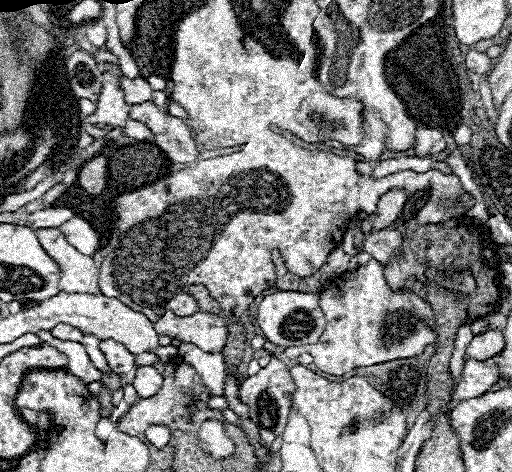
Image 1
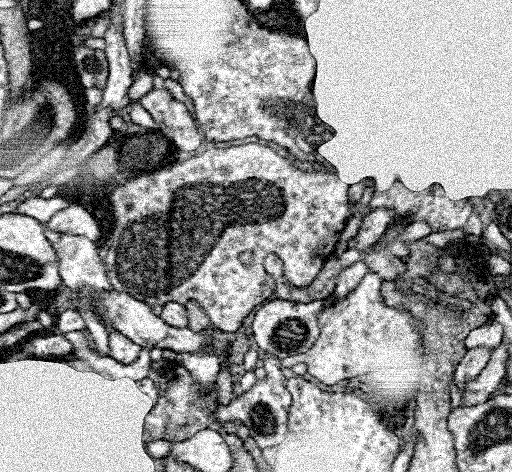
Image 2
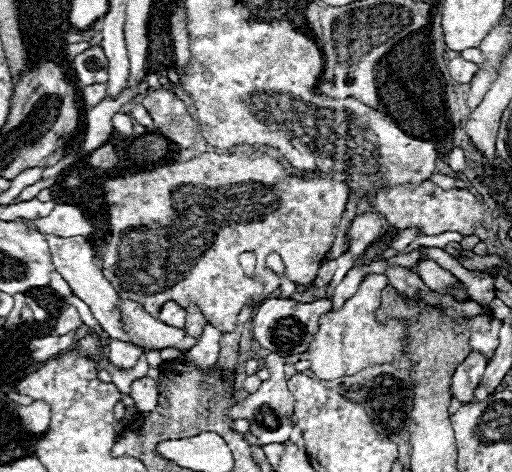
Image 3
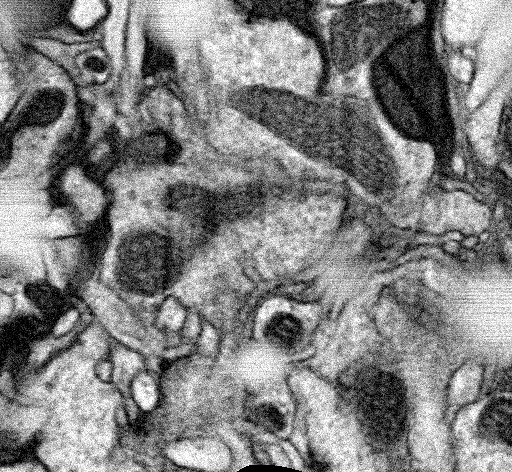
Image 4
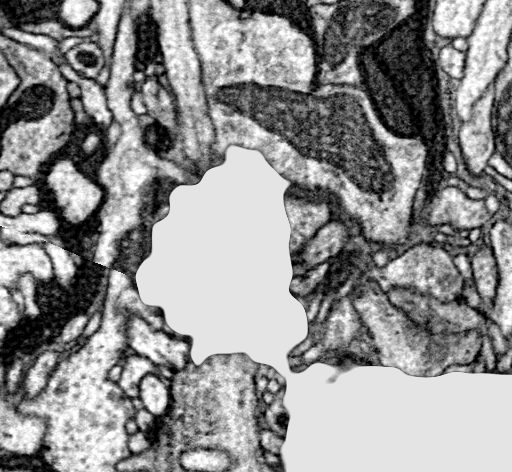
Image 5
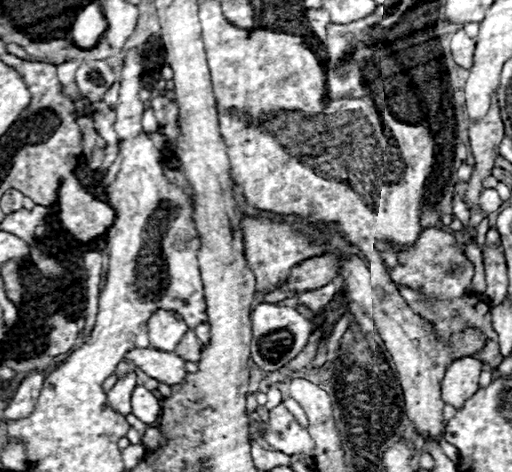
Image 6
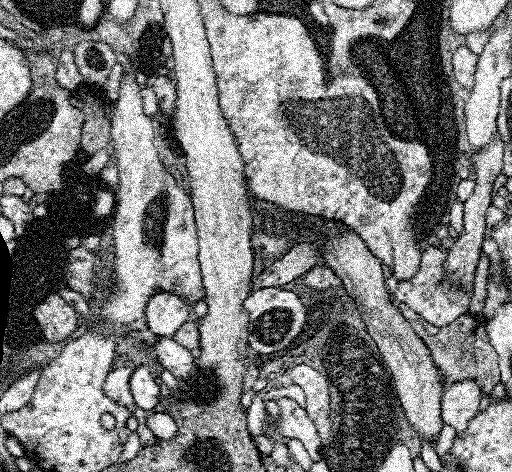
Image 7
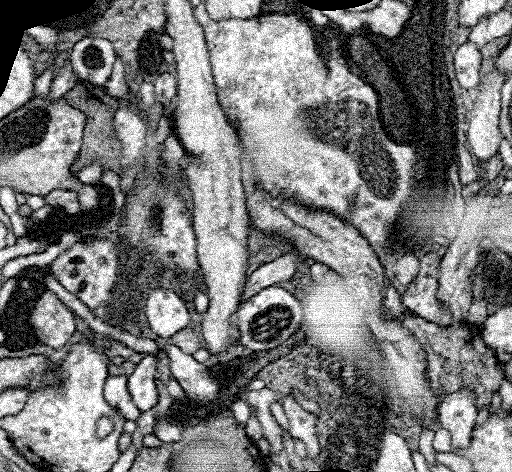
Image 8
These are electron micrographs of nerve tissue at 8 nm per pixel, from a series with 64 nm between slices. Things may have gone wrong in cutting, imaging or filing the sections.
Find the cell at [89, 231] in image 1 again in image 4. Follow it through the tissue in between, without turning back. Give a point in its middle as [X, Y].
[62, 223]

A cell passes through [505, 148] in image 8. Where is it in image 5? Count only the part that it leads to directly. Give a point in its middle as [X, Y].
[501, 166]

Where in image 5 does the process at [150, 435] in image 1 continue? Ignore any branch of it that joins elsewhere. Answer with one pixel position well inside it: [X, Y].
[196, 460]

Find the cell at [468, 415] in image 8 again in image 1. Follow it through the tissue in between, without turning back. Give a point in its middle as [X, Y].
[487, 346]

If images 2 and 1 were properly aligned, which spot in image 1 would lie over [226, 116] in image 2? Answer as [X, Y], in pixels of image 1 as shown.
[220, 127]

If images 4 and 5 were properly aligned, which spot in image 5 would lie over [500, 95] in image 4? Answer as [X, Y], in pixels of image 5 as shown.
[491, 91]

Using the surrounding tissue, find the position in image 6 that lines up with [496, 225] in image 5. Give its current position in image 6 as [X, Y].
[505, 213]

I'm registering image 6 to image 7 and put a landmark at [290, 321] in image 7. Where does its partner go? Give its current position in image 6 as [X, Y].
[290, 337]

